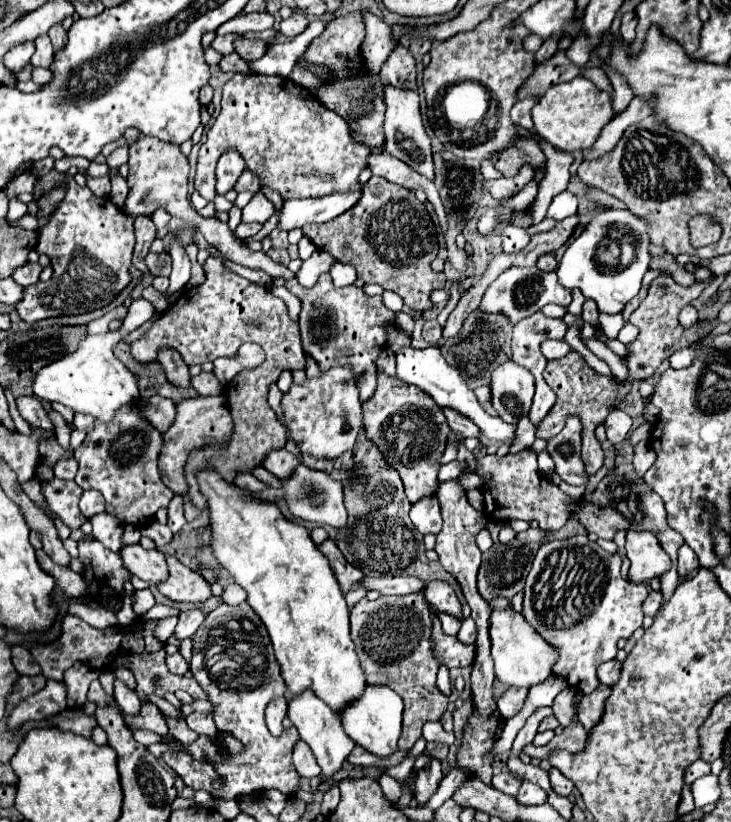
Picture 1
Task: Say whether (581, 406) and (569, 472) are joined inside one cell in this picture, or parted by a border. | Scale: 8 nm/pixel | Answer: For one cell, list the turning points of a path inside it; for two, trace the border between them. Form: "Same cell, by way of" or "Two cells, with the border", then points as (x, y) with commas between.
Two cells, with the border (547, 439), (552, 438), (552, 436), (555, 436), (564, 428), (568, 416), (579, 416), (583, 426), (581, 457), (585, 466), (585, 473), (589, 475)

